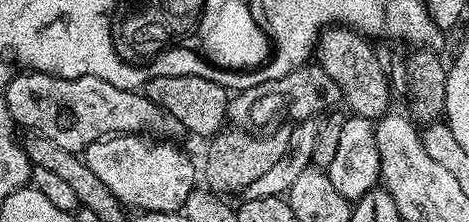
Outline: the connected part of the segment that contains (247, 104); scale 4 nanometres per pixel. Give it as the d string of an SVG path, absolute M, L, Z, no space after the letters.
M307 62L284 78L241 89L230 101L228 120L243 132L262 134L287 122L321 117L329 113L341 99L342 92L336 82L317 63Z

